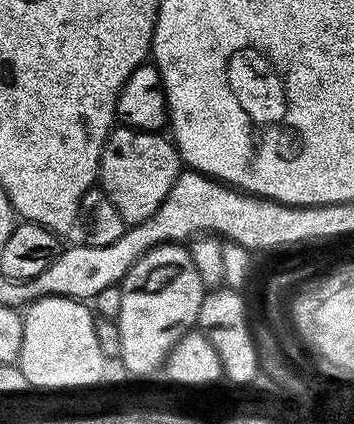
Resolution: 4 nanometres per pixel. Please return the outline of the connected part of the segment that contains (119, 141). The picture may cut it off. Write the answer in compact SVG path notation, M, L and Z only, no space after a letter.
M122 125L116 126L107 136L99 159L97 183L107 194L107 199L117 205L117 213L121 213L124 224L134 225L151 219L179 176L178 150L170 138L163 137L153 131L138 131Z

